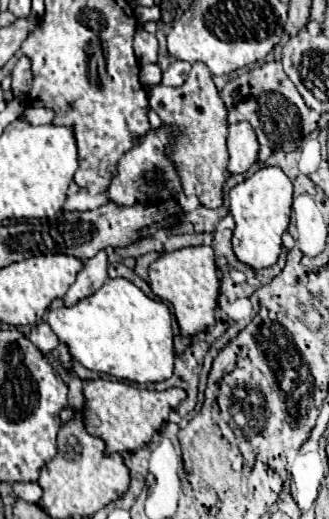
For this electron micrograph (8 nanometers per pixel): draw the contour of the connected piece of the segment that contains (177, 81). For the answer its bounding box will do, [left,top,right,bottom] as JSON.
[163,61,191,87]

